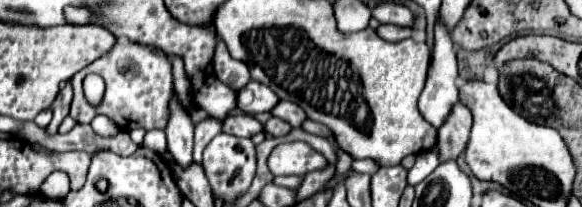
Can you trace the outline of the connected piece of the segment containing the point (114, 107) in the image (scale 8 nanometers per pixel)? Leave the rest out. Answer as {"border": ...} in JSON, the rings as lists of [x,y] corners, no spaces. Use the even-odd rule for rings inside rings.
{"border":[[[115,43],[115,47],[111,47],[105,55],[101,55],[89,67],[73,75],[71,85],[73,85],[71,117],[79,123],[91,123],[95,115],[107,115],[111,119],[123,117],[125,121],[137,123],[137,127],[151,131],[165,129],[165,123],[169,121],[169,103],[173,99],[171,61],[163,51],[157,51],[153,47],[145,47],[139,43]],[[89,73],[97,73],[105,81],[105,95],[97,107],[87,103],[83,95],[83,79]]]}

